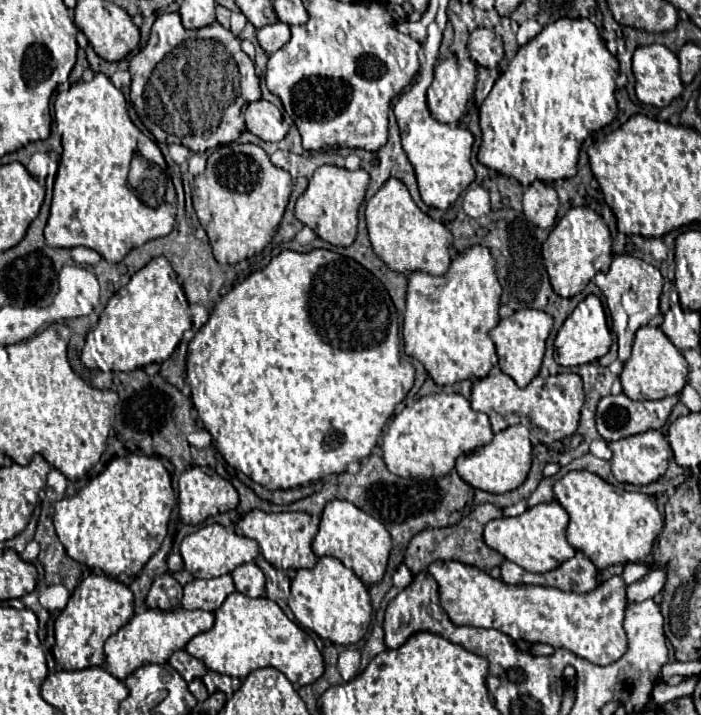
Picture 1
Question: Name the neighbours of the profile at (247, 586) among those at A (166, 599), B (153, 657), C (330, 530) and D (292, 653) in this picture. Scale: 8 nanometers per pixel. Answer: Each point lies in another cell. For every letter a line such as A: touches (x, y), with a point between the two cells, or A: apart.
A: apart
B: apart
C: apart
D: touches (248, 595)

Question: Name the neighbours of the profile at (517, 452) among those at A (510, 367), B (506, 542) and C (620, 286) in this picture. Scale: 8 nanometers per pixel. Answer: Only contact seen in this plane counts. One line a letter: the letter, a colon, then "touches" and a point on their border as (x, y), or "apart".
A: apart
B: apart
C: apart

